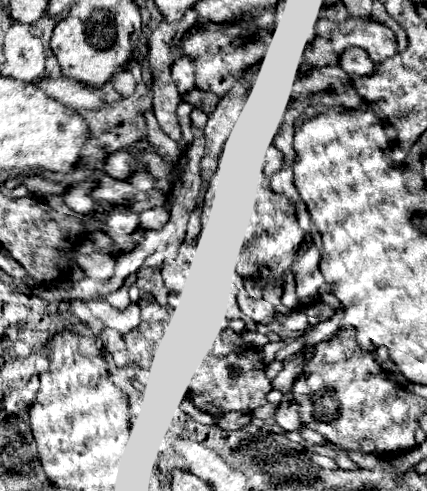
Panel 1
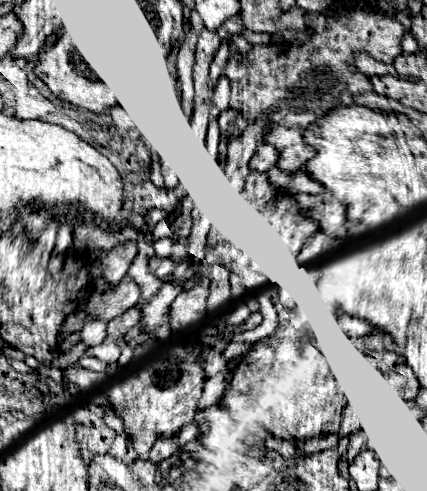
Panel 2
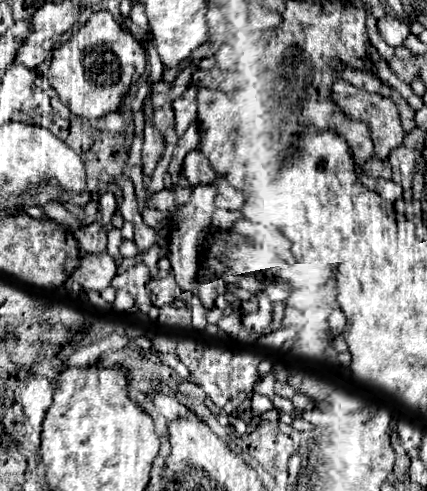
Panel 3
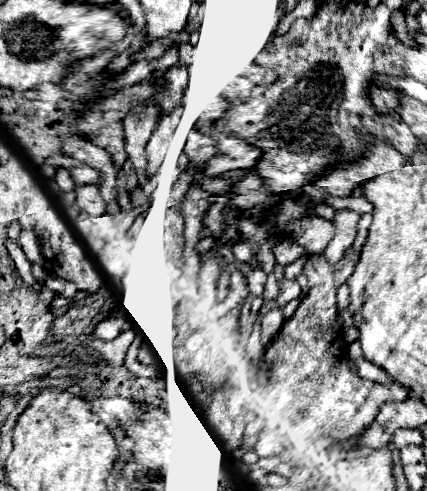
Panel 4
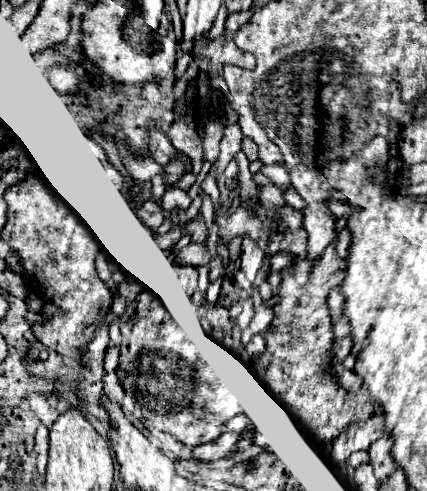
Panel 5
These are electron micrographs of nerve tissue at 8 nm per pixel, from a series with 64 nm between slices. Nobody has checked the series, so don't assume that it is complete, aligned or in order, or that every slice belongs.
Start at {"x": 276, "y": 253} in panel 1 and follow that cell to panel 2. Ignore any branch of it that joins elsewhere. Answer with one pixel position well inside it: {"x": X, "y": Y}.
{"x": 233, "y": 254}

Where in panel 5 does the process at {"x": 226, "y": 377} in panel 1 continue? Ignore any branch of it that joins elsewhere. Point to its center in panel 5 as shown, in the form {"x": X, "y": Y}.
{"x": 170, "y": 361}

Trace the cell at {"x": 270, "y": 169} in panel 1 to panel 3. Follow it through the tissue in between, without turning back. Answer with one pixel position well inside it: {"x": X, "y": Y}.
{"x": 230, "y": 199}

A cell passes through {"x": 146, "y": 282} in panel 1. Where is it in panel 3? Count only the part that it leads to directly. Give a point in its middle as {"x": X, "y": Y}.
{"x": 134, "y": 280}

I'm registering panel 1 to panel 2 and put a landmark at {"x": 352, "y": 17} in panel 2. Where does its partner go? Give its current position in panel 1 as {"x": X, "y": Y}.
{"x": 348, "y": 19}

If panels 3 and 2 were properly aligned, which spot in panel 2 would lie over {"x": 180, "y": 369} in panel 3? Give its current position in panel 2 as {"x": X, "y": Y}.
{"x": 106, "y": 419}

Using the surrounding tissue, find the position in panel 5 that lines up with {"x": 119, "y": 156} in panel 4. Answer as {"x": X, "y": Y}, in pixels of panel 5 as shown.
{"x": 196, "y": 157}

